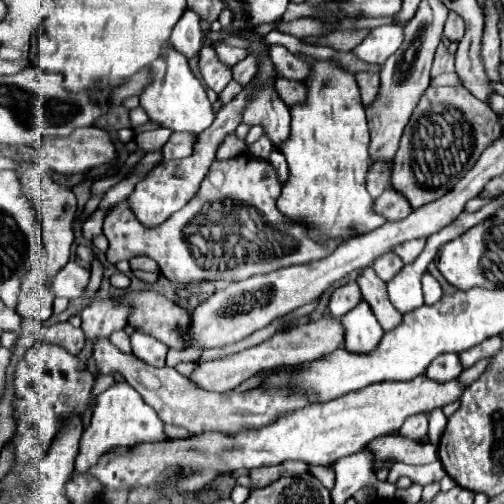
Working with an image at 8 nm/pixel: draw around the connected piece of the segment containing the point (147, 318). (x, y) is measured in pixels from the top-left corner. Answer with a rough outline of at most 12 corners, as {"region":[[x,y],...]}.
{"region":[[154,290],[132,292],[128,322],[168,348],[188,348],[190,312]]}

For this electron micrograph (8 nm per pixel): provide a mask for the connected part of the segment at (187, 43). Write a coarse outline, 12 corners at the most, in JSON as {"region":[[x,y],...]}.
{"region":[[184,10],[170,44],[192,58],[202,48],[200,18]]}

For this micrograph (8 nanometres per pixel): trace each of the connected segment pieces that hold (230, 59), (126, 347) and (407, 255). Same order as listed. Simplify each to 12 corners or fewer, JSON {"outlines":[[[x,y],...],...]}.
{"outlines":[[[218,44],[216,54],[228,66],[248,56],[244,48]],[[124,330],[112,334],[110,342],[120,352],[132,354],[130,336]],[[410,240],[398,244],[394,252],[404,260],[412,262],[426,246],[424,240]]]}

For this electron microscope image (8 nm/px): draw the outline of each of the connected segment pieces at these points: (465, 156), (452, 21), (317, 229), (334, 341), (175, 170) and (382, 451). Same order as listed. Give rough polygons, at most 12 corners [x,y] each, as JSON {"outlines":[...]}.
{"outlines":[[[464,86],[420,96],[392,186],[420,208],[454,188],[498,136]],[[456,12],[448,14],[444,36],[460,40],[466,30],[465,22]],[[310,62],[278,208],[316,238],[380,228],[356,74]],[[320,318],[218,360],[192,380],[212,392],[254,374],[316,360],[344,342],[340,320]],[[246,88],[220,108],[192,156],[158,164],[130,194],[146,226],[196,194],[218,144],[240,124]],[[382,436],[368,448],[376,470],[384,460],[422,466],[438,460],[436,446]]]}

